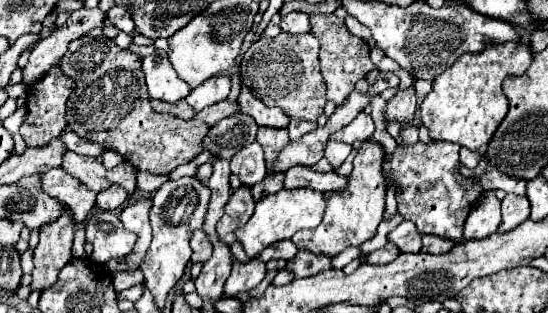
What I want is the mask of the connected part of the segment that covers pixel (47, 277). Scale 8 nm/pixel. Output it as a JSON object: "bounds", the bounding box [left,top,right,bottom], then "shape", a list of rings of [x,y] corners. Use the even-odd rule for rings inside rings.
{"bounds":[31,209,75,289],"shape":[[[63,209],[61,217],[43,225],[39,231],[39,245],[35,247],[35,269],[31,289],[47,289],[57,281],[59,271],[71,259],[75,219],[73,211]]]}

